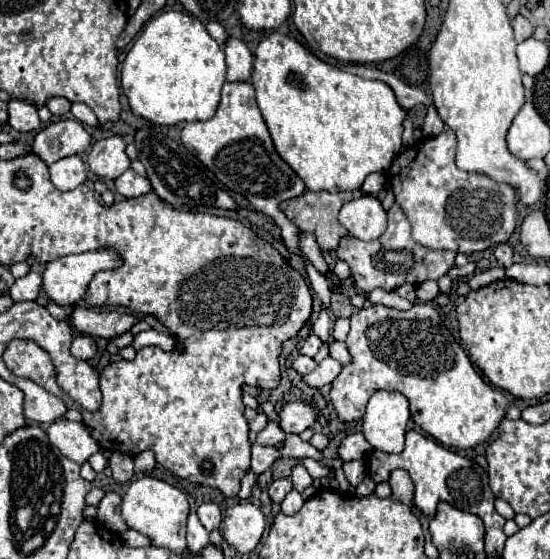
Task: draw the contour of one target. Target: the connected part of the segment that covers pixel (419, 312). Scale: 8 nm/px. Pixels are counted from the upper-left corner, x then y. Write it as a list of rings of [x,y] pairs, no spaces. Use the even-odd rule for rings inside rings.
[[[416,302],[406,312],[376,304],[376,306],[360,308],[356,314],[352,314],[350,322],[352,328],[346,342],[352,354],[352,364],[342,368],[338,378],[332,382],[332,390],[330,390],[330,398],[334,402],[334,410],[338,412],[340,420],[346,422],[360,420],[364,416],[372,392],[398,390],[408,398],[410,414],[416,426],[420,426],[426,434],[434,436],[444,446],[472,450],[482,442],[486,442],[492,436],[492,432],[498,428],[502,418],[506,416],[508,398],[498,388],[486,384],[482,376],[476,374],[470,358],[466,356],[462,346],[454,342],[454,336],[448,332],[438,312],[430,304]]]

